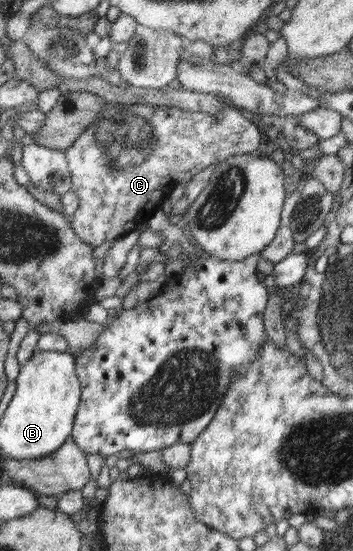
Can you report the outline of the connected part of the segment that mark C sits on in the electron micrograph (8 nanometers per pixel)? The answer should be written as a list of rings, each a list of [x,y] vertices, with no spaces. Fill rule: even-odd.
[[[98,97],[98,101],[104,108],[102,112],[104,116],[99,120],[92,122],[84,132],[79,135],[79,139],[75,140],[73,145],[63,152],[71,175],[70,190],[79,197],[79,206],[72,214],[70,223],[72,224],[72,229],[75,231],[75,234],[83,240],[83,242],[86,242],[91,246],[96,247],[103,244],[103,242],[111,242],[117,237],[122,236],[129,231],[133,231],[143,223],[147,223],[151,215],[157,209],[161,209],[163,202],[168,200],[169,194],[177,182],[188,183],[195,174],[201,172],[201,170],[207,168],[207,166],[221,163],[231,156],[254,154],[265,149],[265,142],[262,139],[261,133],[259,133],[259,129],[257,129],[253,122],[241,115],[241,109],[229,104],[226,100],[224,100],[224,106],[222,106],[220,114],[203,114],[199,111],[191,112],[178,109],[177,107],[161,107],[156,104],[143,104],[142,102],[139,104],[110,104],[107,100],[100,97]]]

